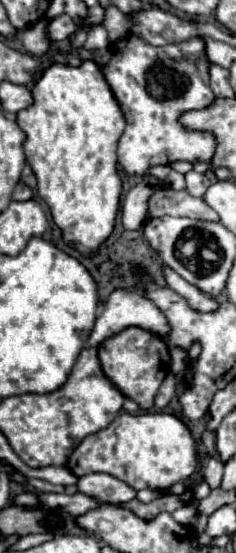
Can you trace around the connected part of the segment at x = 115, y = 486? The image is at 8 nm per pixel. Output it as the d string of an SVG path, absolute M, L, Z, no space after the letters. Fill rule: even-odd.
M87 474L79 478L77 488L85 496L111 504L123 504L135 498L135 490L111 474Z

